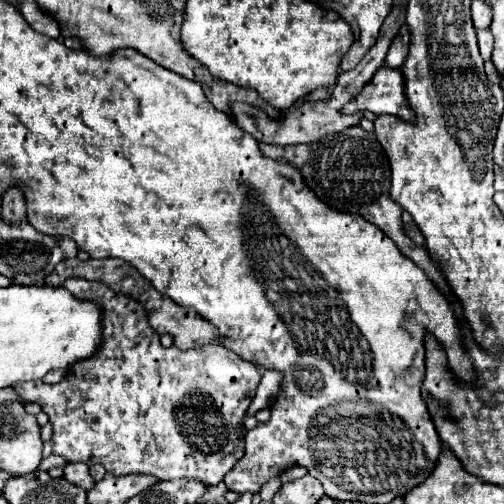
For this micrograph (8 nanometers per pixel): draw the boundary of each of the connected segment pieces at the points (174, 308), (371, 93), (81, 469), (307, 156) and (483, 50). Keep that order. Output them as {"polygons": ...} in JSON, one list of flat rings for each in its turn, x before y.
{"polygons":[[[164,298,164,308,160,312,148,314,148,322,158,334,172,334,174,346,180,350,214,344,218,338,218,330,200,318,196,310,182,308,168,298]],[[382,66,374,74,372,82,364,86,362,94,352,102,356,102,360,110,370,110,376,116,392,114,412,122,412,108,404,98,404,76,400,70]],[[66,464,64,466,64,478,72,482,74,486,82,486,84,490,94,486,94,480,90,476,90,468,86,464]],[[352,126,352,128,346,128,338,134,324,136,316,144,296,144,296,146,260,144,260,150,268,158,286,158,292,164,296,164,300,168,302,176,306,178,308,186,316,192,316,196,322,202,338,208,340,212,358,212,368,222,376,224,388,238,394,240,394,244,398,244,398,248,408,258,412,258,438,284,438,288,444,294,450,292,448,284,444,284,446,280,442,278,442,274,434,266,434,262,430,260,426,248,416,246,402,230,402,220,398,214,398,212,402,212,402,208,390,198,388,156,384,152,384,148,380,146,380,142,376,140,374,132,366,132,360,126]],[[478,30,478,46,480,46,480,54,482,54,484,60,490,58,490,54,492,54,492,44,494,44,492,32,490,32,490,30]]]}

